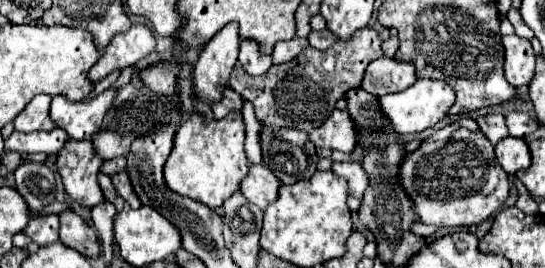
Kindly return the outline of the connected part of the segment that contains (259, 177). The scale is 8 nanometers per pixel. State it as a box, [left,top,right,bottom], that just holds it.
[242,164,280,210]

